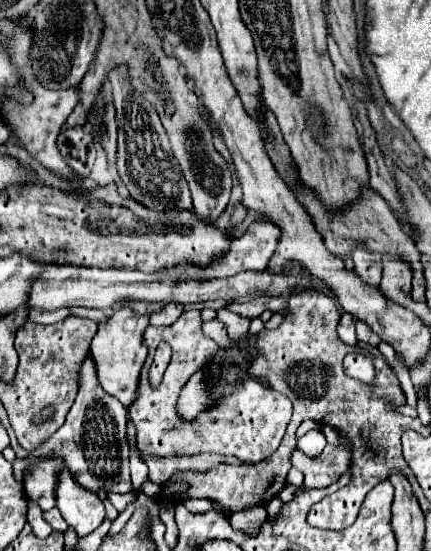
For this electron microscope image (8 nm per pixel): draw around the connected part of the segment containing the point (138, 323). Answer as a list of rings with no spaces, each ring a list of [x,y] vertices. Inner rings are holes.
[[[128,308],[116,310],[106,324],[98,326],[98,332],[90,346],[90,356],[96,366],[96,376],[106,394],[118,398],[124,408],[130,408],[138,396],[140,370],[146,362],[148,348],[144,342],[144,330],[148,328],[148,316],[134,316]]]

